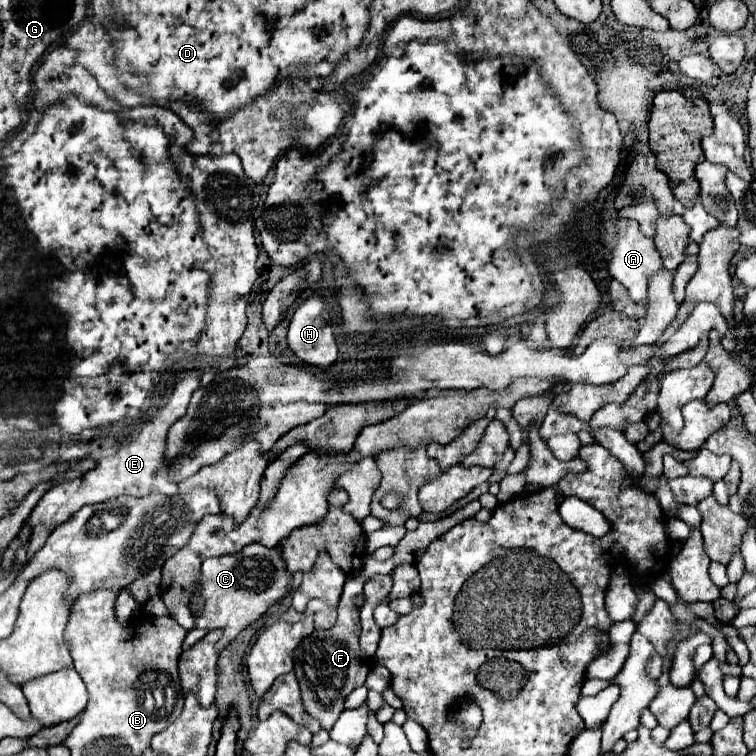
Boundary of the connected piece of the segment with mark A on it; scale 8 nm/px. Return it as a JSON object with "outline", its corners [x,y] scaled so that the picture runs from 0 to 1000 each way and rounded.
{"outline":[[[816,290],[816,316],[811,327],[806,329],[806,345],[803,345],[806,361],[811,369],[816,369],[835,390],[840,401],[856,401],[856,372],[861,361],[866,361],[874,353],[874,340],[864,324],[864,316],[853,313],[845,306],[845,298],[835,290]]]}

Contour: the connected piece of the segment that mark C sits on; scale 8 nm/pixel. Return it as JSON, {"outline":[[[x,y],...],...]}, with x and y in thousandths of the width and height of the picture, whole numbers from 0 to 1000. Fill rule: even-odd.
{"outline":[[[343,718],[324,721],[313,734],[276,737],[266,747],[266,784],[271,792],[269,808],[258,816],[261,827],[245,843],[242,858],[250,858],[269,845],[279,832],[295,832],[295,843],[287,851],[287,861],[298,858],[324,829],[335,827],[358,800],[369,798],[388,782],[385,763],[377,753],[377,742],[366,724],[356,726]],[[308,811],[308,824],[306,824]]]}

